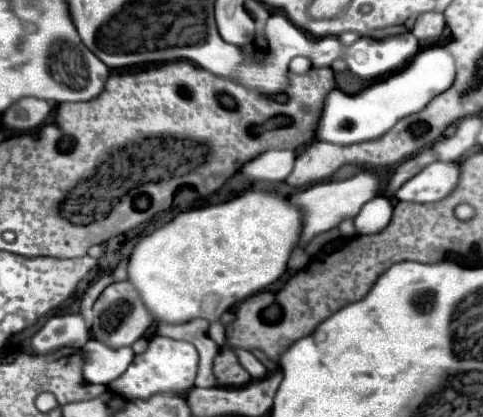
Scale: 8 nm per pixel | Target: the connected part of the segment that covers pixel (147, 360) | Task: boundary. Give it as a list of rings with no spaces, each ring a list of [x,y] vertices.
[[[154,335],[148,343],[148,349],[140,355],[134,355],[134,361],[128,365],[128,369],[108,387],[124,395],[126,399],[148,399],[158,393],[182,395],[184,391],[194,387],[196,371],[198,371],[198,351],[192,343]]]

